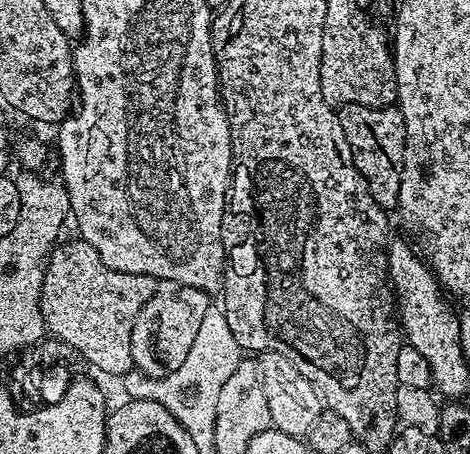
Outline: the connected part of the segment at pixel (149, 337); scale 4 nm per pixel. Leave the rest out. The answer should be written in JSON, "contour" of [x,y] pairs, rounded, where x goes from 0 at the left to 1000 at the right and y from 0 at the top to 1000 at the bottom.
{"contour":[[[368,617],[332,619],[326,652],[309,661],[309,678],[291,687],[291,707],[283,714],[283,758],[279,782],[283,808],[319,833],[349,833],[360,819],[385,811],[402,767],[411,767],[411,747],[428,725],[428,703],[453,670],[443,641],[421,639],[402,626]]]}

